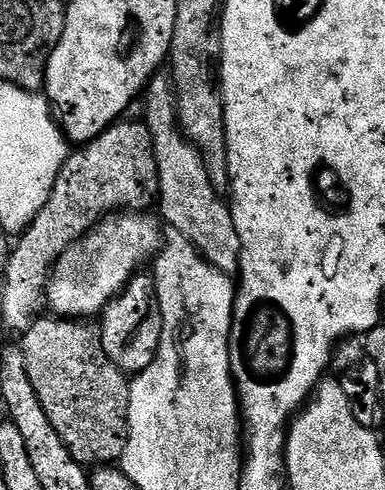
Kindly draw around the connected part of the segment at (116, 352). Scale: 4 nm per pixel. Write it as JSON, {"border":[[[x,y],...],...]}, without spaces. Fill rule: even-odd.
{"border":[[[135,275],[123,288],[123,293],[116,296],[101,313],[103,325],[98,325],[98,334],[104,346],[105,354],[126,374],[138,374],[144,372],[153,362],[153,358],[159,349],[161,334],[163,333],[163,319],[161,318],[161,306],[157,298],[154,275]]]}

